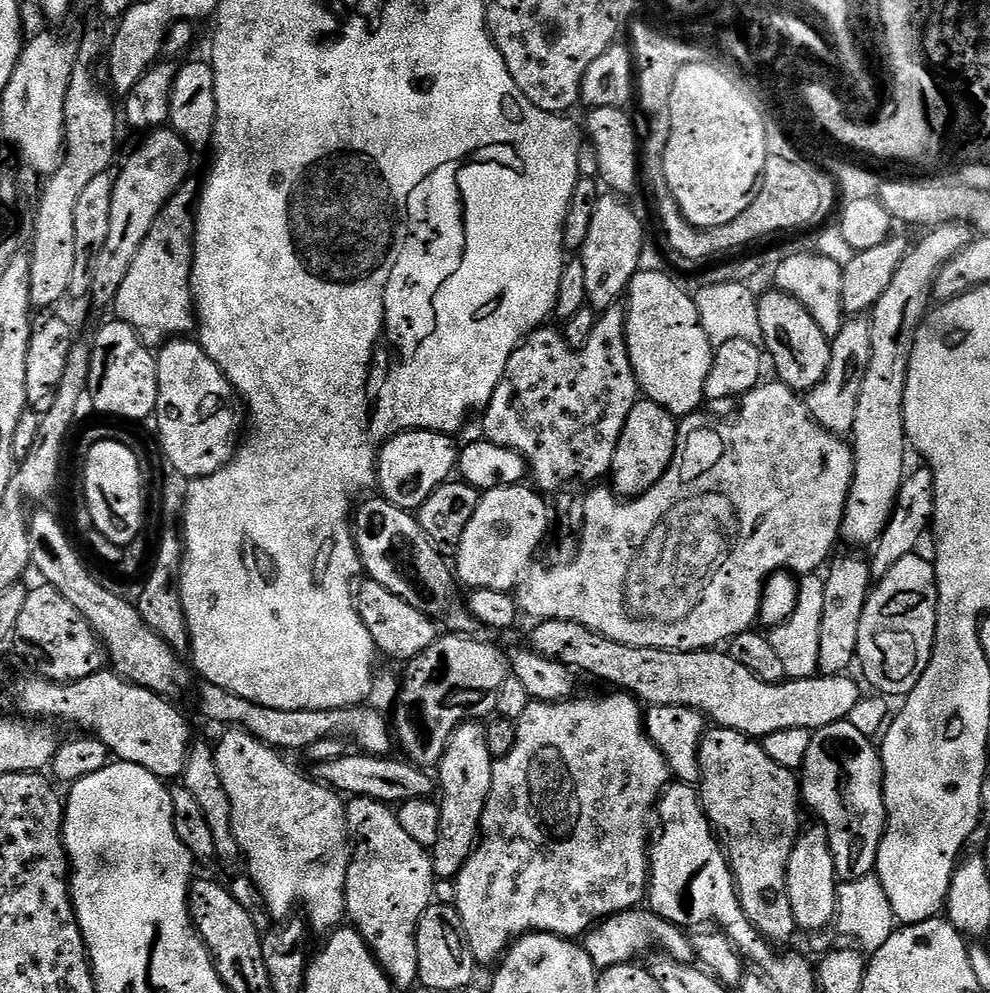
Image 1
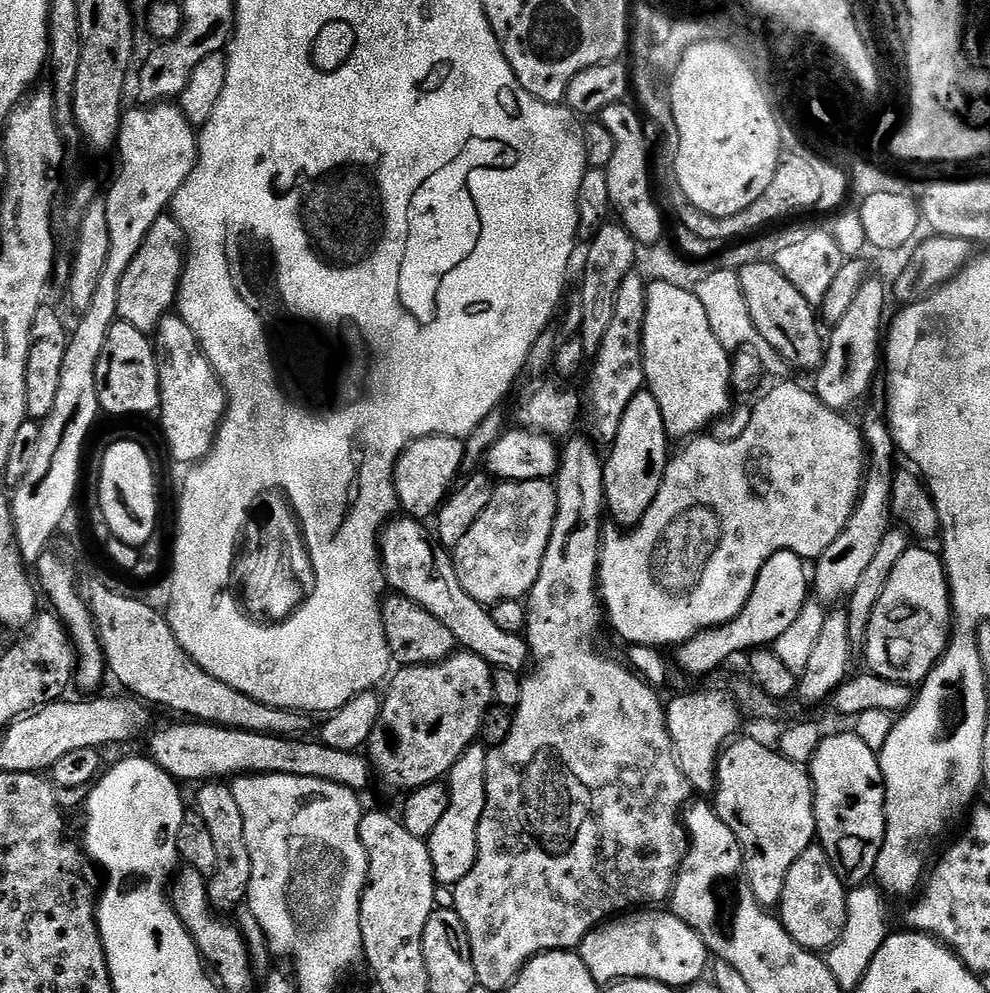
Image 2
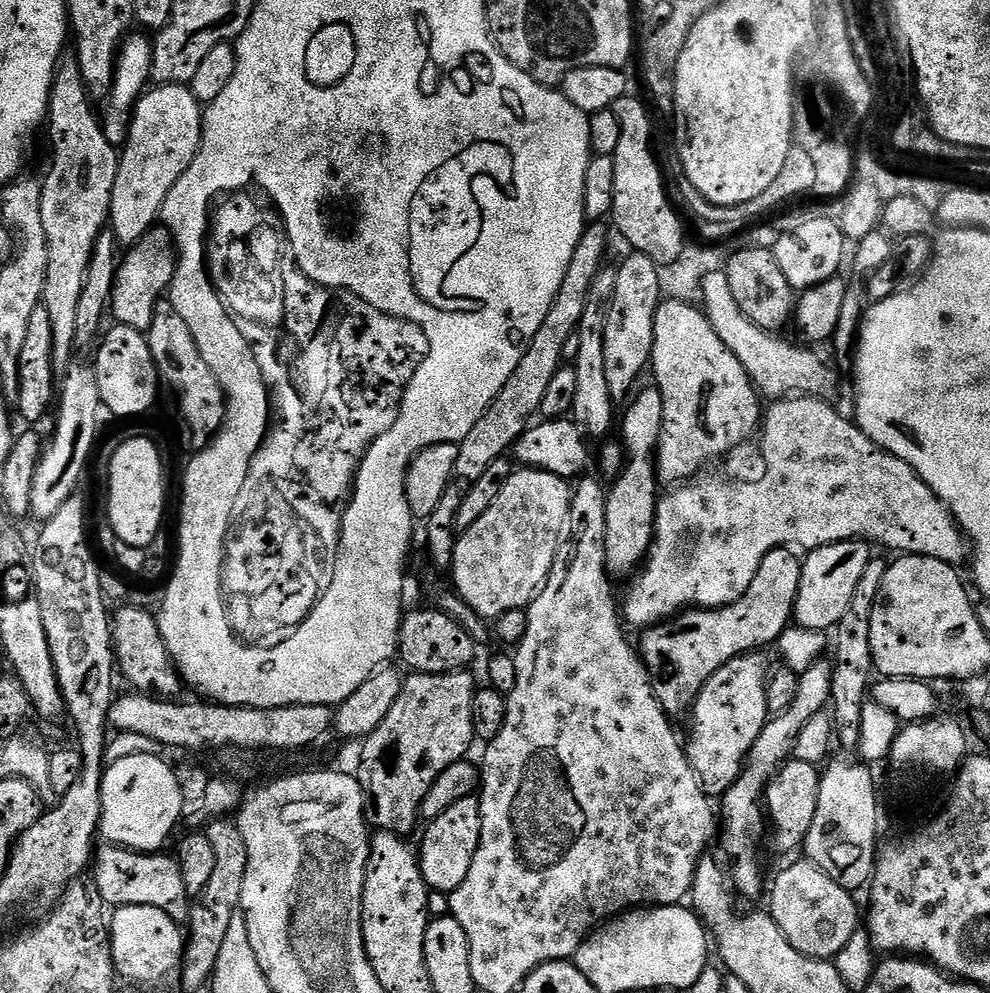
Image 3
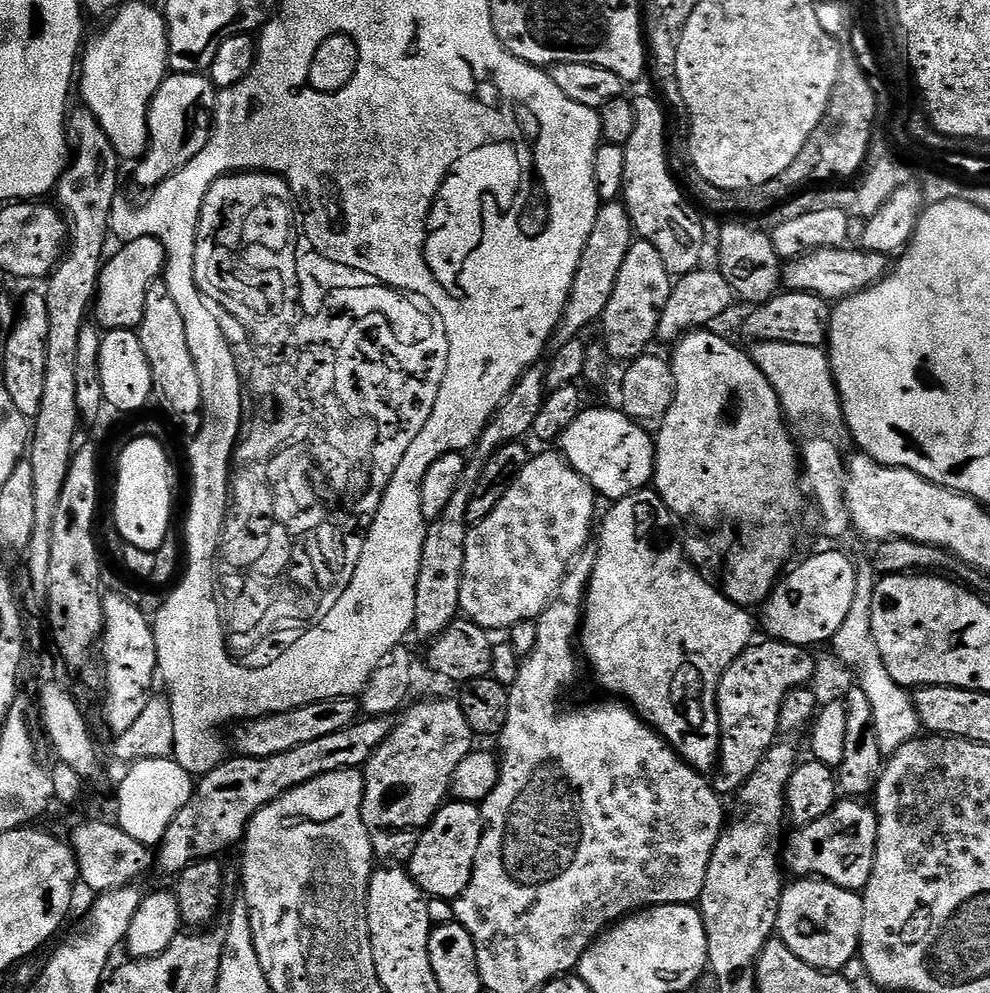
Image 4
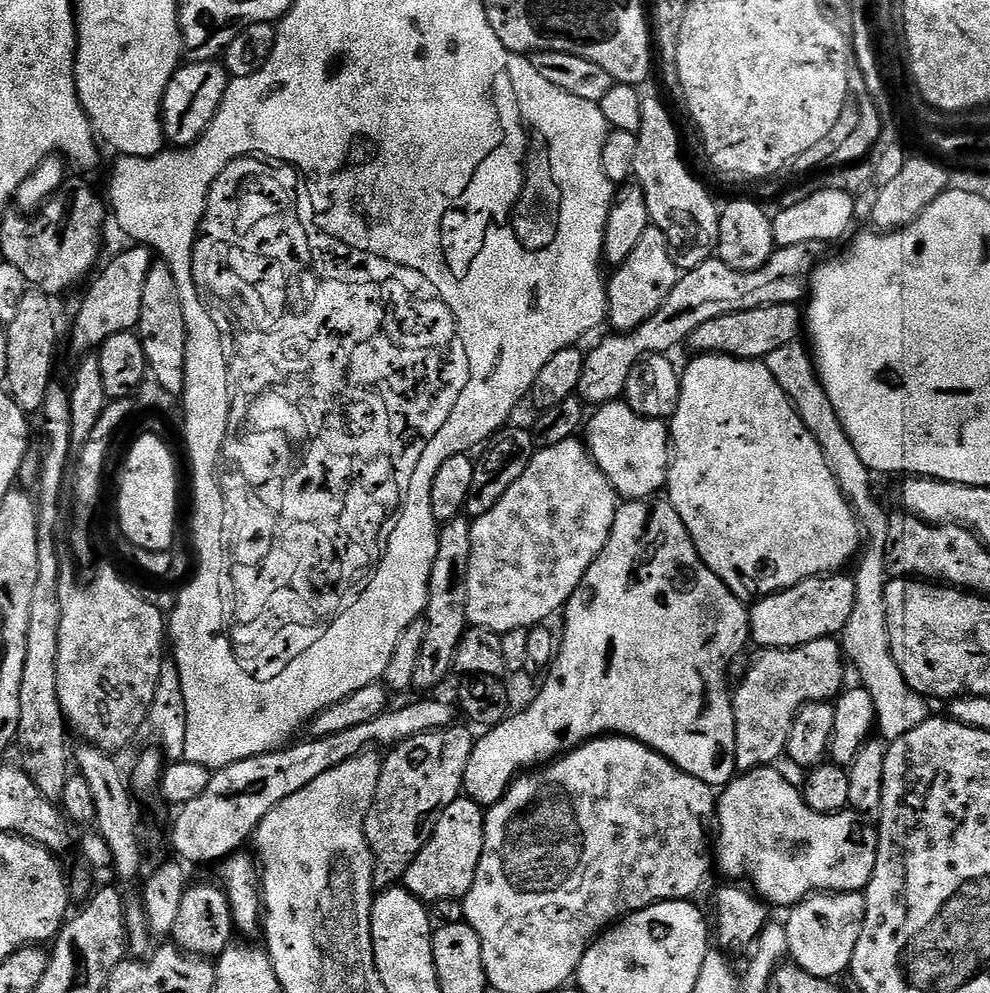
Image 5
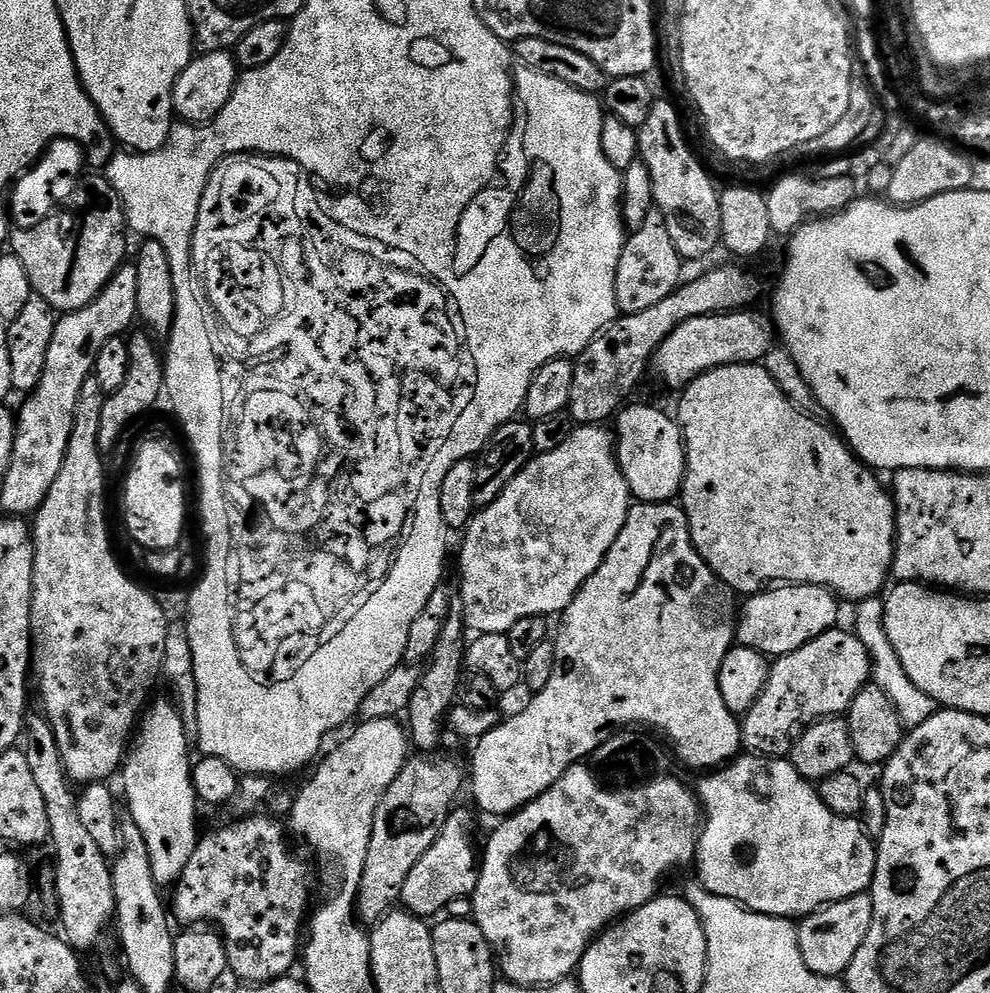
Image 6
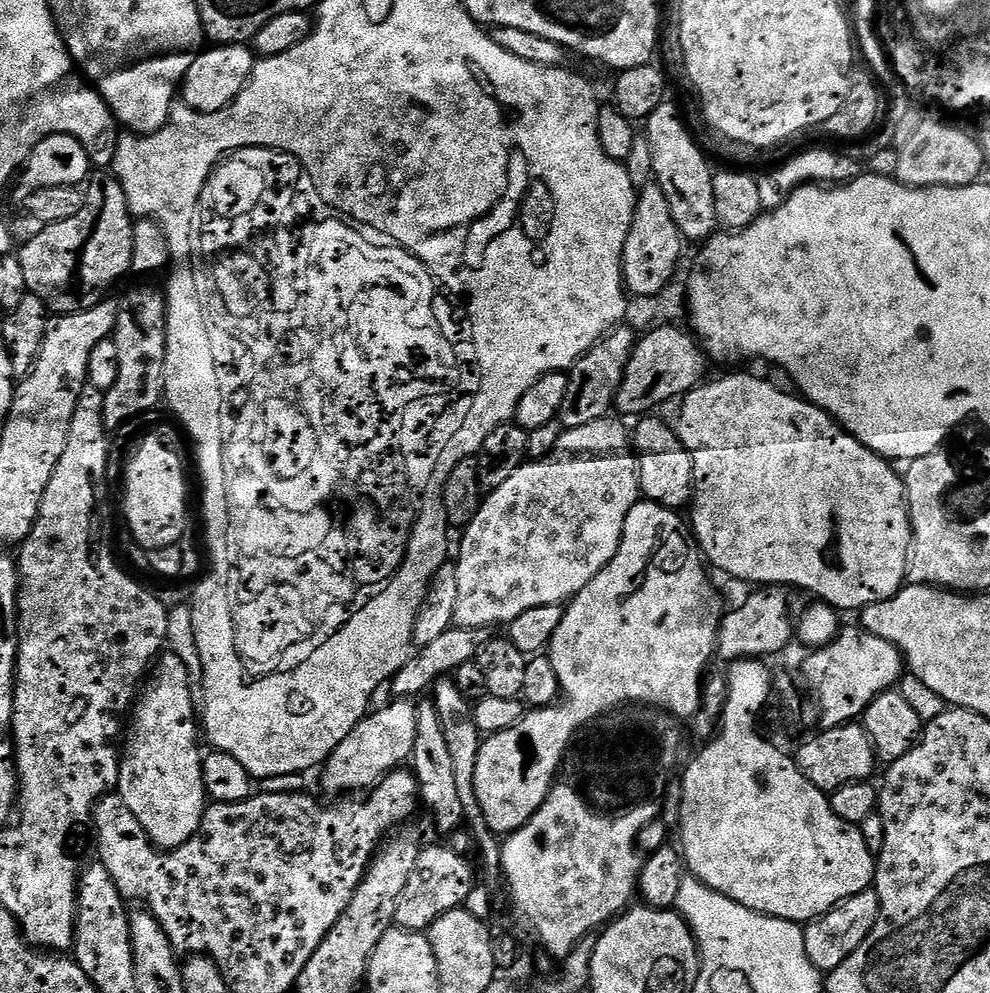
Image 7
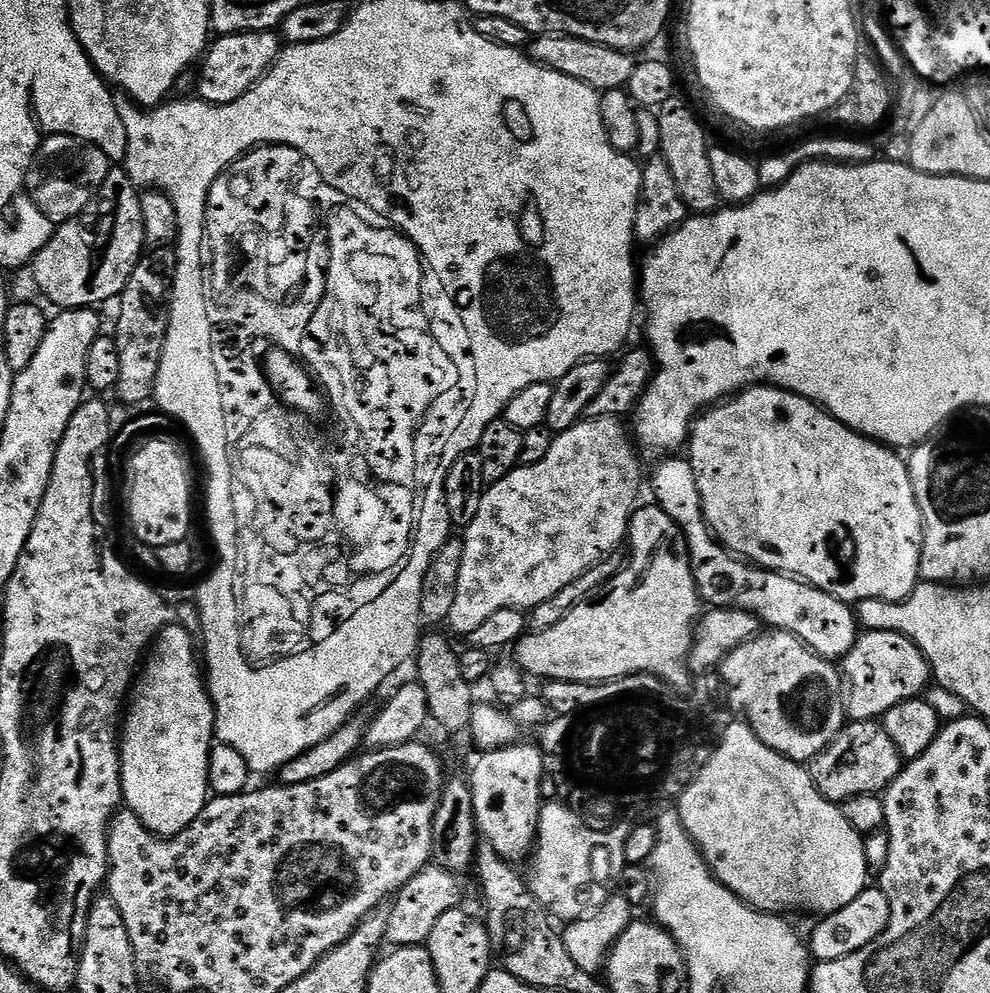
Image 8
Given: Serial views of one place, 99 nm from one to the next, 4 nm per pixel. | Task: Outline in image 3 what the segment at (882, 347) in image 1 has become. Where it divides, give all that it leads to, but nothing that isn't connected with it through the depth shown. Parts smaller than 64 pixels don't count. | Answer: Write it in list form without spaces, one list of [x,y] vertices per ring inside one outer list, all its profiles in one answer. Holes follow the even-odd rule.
[[[843,540],[837,544],[811,549],[803,557],[794,609],[794,620],[799,627],[822,633],[835,629],[842,614],[846,614],[850,606],[850,598],[854,598],[854,590],[858,590],[858,582],[862,582],[866,566],[874,558],[871,550],[873,551],[867,540]]]

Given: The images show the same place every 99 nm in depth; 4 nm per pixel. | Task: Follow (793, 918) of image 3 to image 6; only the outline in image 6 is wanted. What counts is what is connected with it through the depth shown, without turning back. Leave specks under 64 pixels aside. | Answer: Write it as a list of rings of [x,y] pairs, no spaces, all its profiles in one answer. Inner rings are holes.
[[[868,892],[827,904],[825,908],[803,917],[798,924],[798,942],[802,958],[806,958],[806,966],[819,976],[843,977],[850,962],[854,962],[854,954],[858,954],[858,946],[866,942],[866,934],[870,934],[873,922],[874,902]]]

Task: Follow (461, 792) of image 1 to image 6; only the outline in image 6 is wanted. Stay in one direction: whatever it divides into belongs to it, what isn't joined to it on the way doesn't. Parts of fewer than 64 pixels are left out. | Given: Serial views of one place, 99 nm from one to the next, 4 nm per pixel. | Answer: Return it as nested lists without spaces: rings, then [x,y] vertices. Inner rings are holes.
[[[457,807],[448,813],[443,830],[438,834],[438,838],[418,858],[418,866],[410,870],[406,882],[402,886],[400,904],[414,916],[421,918],[439,917],[443,908],[451,906],[455,900],[471,897],[476,888],[476,878],[478,875],[478,852],[472,849],[472,831],[476,824],[472,821],[472,816],[466,809]]]

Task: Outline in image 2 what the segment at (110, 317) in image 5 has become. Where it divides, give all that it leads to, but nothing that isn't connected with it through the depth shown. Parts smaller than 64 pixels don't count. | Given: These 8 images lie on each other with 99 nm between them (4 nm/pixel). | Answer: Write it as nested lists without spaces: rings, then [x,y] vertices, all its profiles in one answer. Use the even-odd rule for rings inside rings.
[[[171,214],[159,216],[154,226],[150,226],[150,234],[146,234],[138,254],[134,254],[130,270],[122,274],[122,282],[118,286],[119,319],[139,332],[155,333],[160,319],[173,311],[185,263],[186,241],[182,226]]]

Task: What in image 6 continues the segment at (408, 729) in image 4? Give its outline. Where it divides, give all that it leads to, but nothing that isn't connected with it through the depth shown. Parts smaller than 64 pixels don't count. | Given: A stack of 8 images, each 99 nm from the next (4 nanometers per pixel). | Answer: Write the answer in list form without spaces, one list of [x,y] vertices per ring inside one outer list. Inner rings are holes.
[[[416,754],[405,760],[398,778],[394,778],[394,782],[390,782],[390,786],[378,802],[374,814],[370,846],[366,850],[366,866],[362,874],[360,889],[356,895],[356,910],[359,919],[365,925],[379,924],[389,912],[400,904],[402,886],[406,882],[410,870],[414,870],[414,866],[418,866],[418,858],[422,858],[422,854],[426,854],[426,850],[430,850],[430,846],[443,830],[448,813],[454,808],[452,799],[459,794],[463,784],[465,787],[465,769],[463,772],[454,761],[443,760],[440,754]]]

